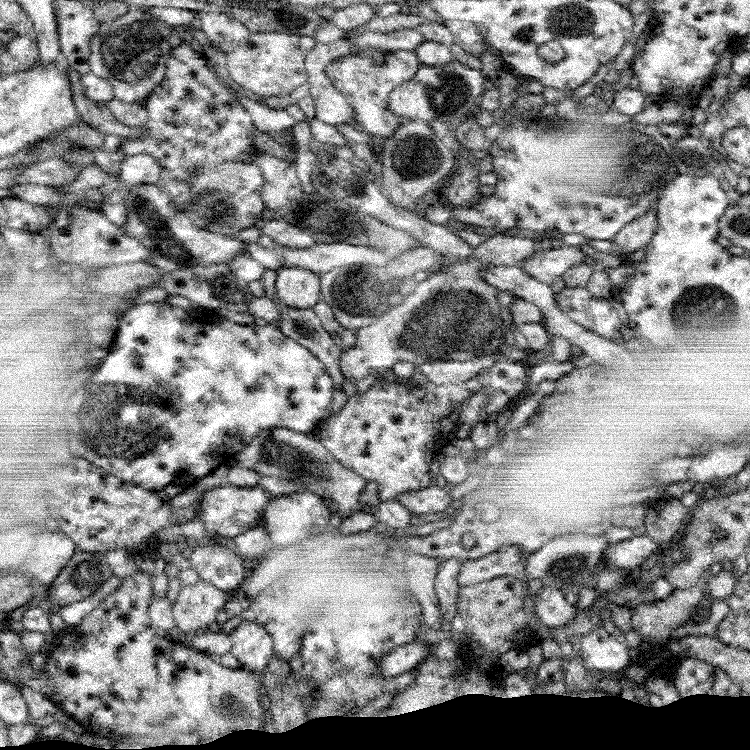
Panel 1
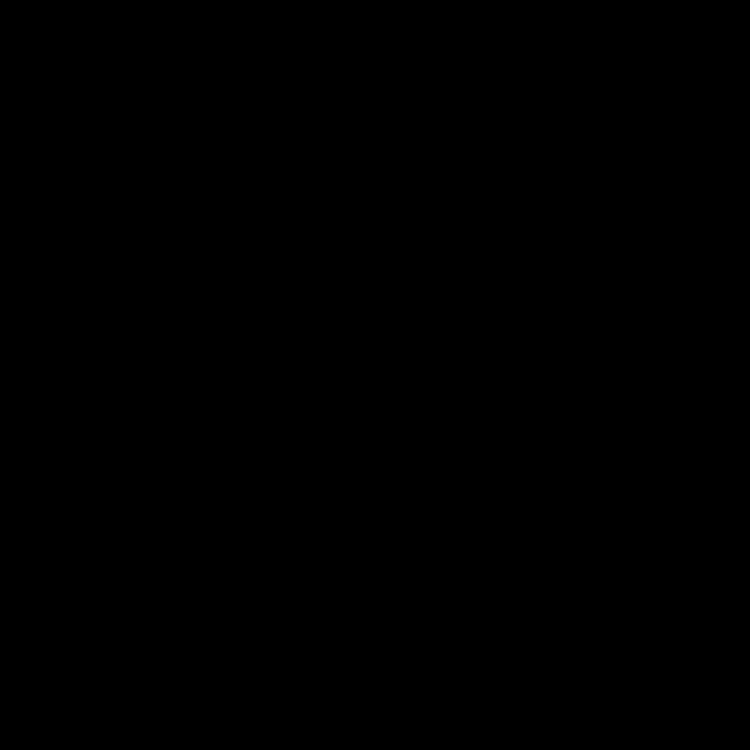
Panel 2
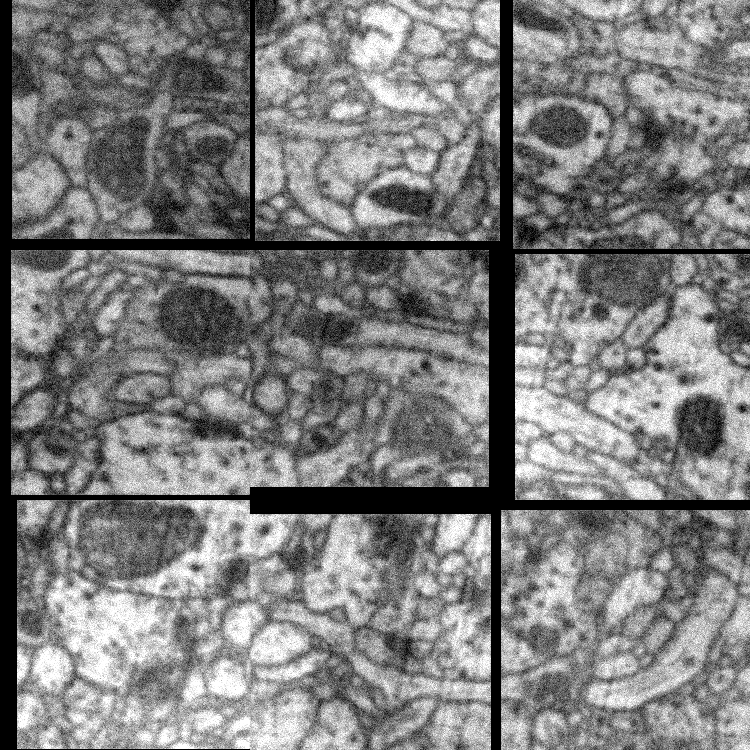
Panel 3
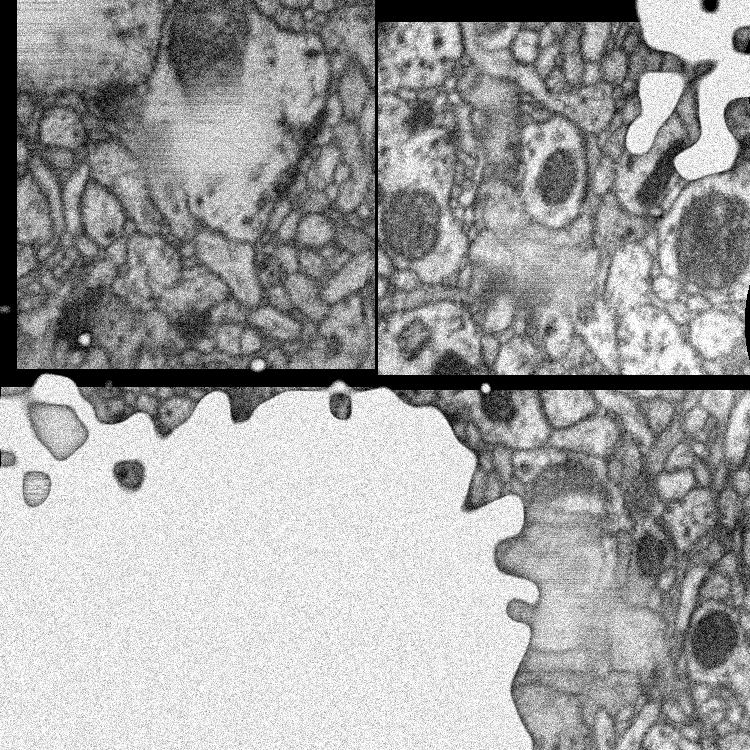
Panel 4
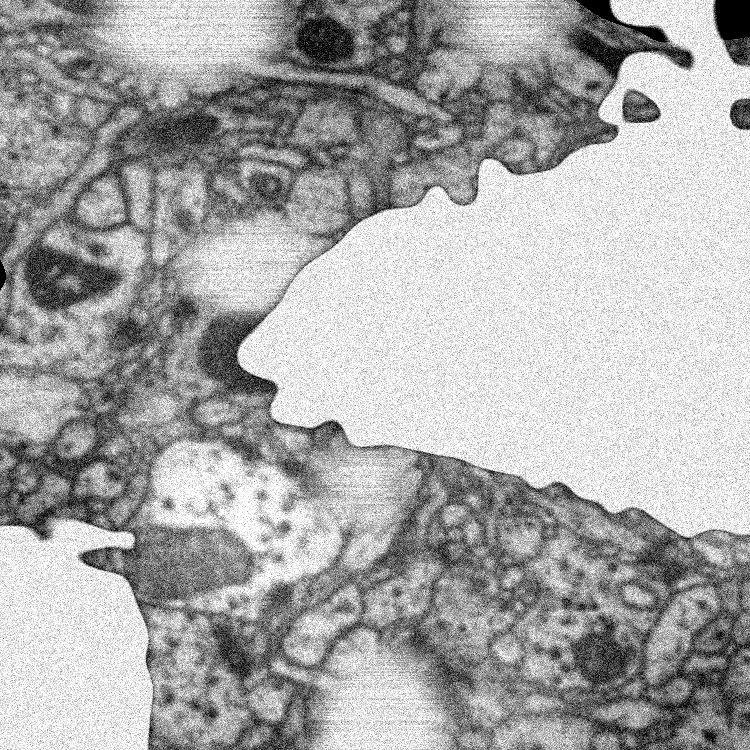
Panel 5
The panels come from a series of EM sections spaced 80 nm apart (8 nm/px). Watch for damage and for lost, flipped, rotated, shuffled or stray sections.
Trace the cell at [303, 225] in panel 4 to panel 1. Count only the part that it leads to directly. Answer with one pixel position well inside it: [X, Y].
[296, 287]

